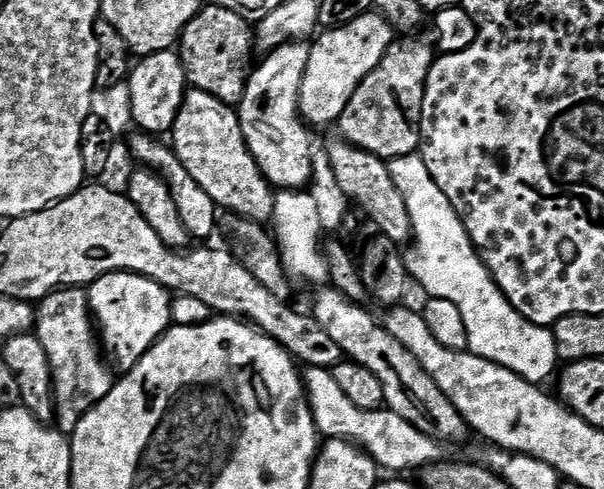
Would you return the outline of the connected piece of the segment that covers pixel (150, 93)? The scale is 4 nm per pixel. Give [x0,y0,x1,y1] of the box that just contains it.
[126,49,189,135]

